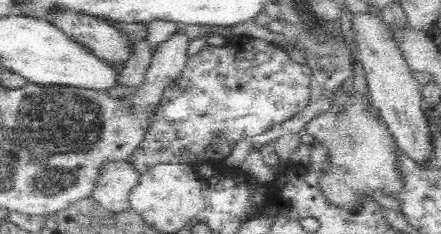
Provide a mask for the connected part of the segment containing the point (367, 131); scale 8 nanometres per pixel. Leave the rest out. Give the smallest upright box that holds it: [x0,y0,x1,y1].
[306,87,401,206]

